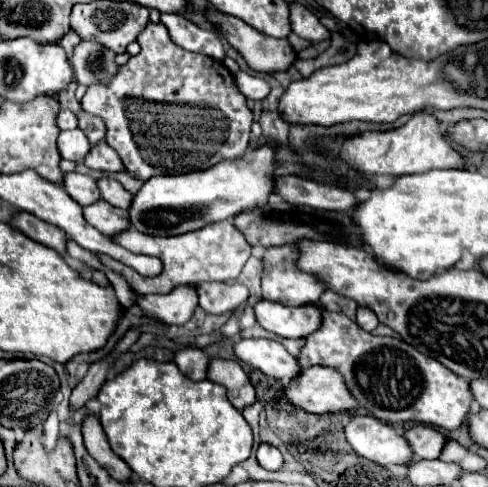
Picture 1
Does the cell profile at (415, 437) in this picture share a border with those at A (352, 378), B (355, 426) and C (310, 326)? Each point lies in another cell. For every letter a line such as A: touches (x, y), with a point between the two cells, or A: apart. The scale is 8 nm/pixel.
A: touches (428, 425)
B: touches (409, 444)
C: apart

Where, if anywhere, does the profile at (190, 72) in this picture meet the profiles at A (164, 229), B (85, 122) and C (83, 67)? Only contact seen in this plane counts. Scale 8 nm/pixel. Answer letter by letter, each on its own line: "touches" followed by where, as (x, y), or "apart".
A: touches (197, 170)
B: touches (99, 117)
C: touches (106, 81)

